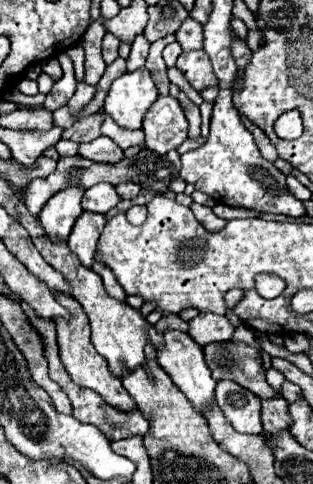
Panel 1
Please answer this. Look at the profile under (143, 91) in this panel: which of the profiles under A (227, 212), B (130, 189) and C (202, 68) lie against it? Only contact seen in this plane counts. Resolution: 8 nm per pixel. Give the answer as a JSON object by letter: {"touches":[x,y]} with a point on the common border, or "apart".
{"A":"apart","B":"apart","C":"apart"}

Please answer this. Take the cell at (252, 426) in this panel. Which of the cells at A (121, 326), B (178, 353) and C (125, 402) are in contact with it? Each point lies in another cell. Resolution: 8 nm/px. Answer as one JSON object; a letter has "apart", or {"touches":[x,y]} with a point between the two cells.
{"A":"apart","B":{"touches":[214,391]},"C":"apart"}

